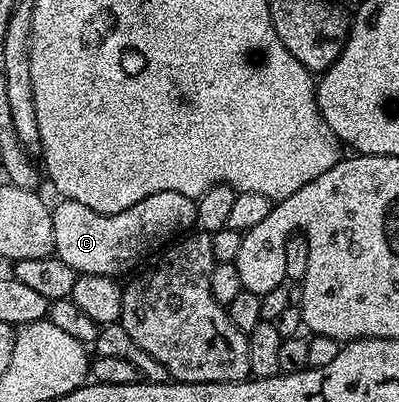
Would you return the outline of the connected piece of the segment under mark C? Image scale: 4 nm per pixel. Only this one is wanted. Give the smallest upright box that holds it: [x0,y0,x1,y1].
[51,192,197,277]

